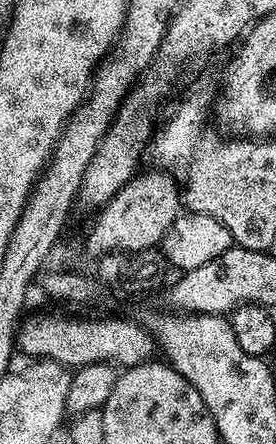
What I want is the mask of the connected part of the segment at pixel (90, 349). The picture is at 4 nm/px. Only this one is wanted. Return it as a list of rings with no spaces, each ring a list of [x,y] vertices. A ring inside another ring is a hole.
[[[30,316],[19,325],[16,348],[32,356],[28,358],[53,360],[72,370],[87,364],[114,364],[120,370],[133,368],[153,359],[158,348],[152,333],[137,321],[136,325],[132,320],[119,320],[116,316],[106,320],[79,320],[76,316],[44,316],[37,319]]]

